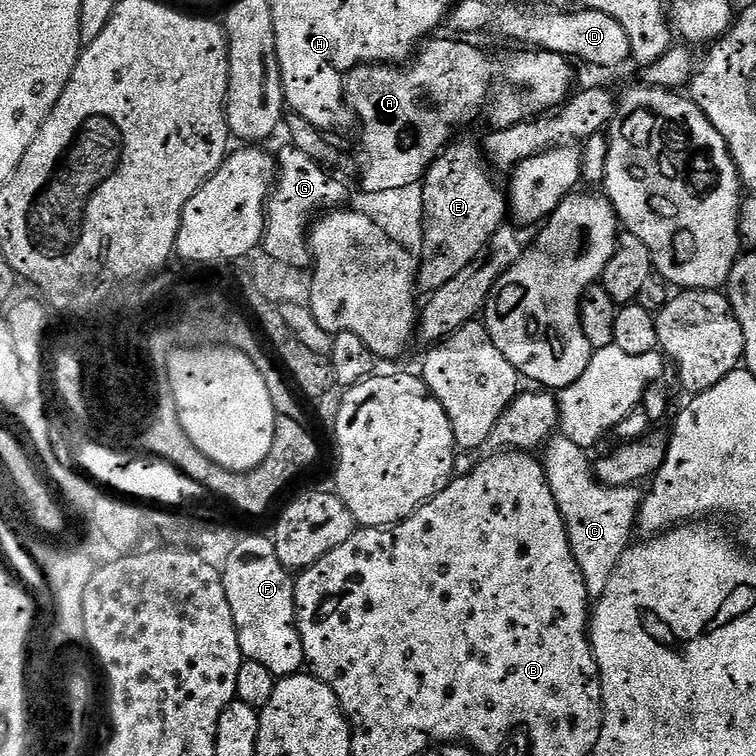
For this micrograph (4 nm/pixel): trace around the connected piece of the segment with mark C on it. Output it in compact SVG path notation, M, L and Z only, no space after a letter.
M563 434L557 435L547 445L544 454L542 463L547 482L558 503L564 525L567 526L571 552L579 566L589 597L598 598L609 585L617 562L624 556L626 548L631 547L634 538L632 532L635 533L636 530L643 493L635 485L608 488L601 484L585 449L574 446L574 442L570 442Z

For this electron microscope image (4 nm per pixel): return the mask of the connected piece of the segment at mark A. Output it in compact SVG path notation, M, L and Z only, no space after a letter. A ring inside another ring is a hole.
M429 39L417 53L416 62L405 66L391 64L370 64L354 67L344 80L344 103L349 113L354 112L360 122L360 144L364 154L360 158L361 191L382 192L394 191L423 181L433 161L439 159L455 139L456 130L470 125L478 116L493 87L480 84L481 47L470 45L466 40ZM422 99L432 100L420 104Z

